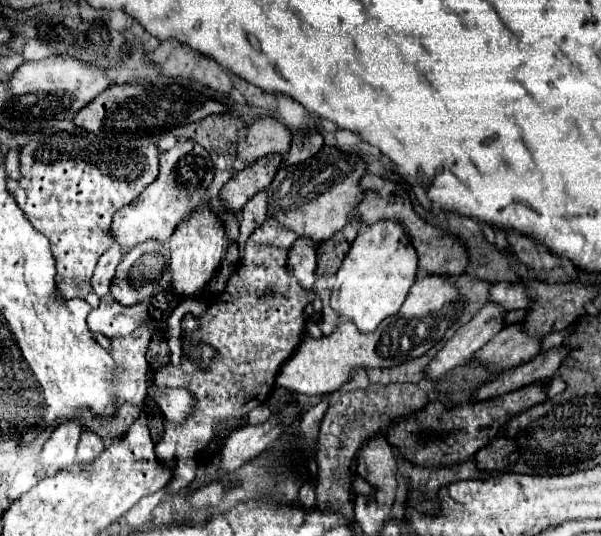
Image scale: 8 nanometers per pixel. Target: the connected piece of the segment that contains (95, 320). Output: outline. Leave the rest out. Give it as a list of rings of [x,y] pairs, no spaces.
[[[105,295],[105,297],[101,299],[99,307],[89,313],[87,325],[89,325],[89,329],[91,329],[95,335],[101,333],[101,335],[107,335],[107,337],[111,337],[111,339],[113,339],[113,337],[123,337],[123,335],[127,335],[127,333],[133,333],[137,327],[147,325],[151,333],[163,333],[165,339],[169,339],[169,327],[167,327],[167,323],[165,323],[165,321],[159,321],[159,319],[153,319],[151,313],[149,313],[149,307],[147,307],[145,303],[139,303],[139,305],[133,305],[133,307],[123,307],[123,305],[119,305],[111,295]]]

